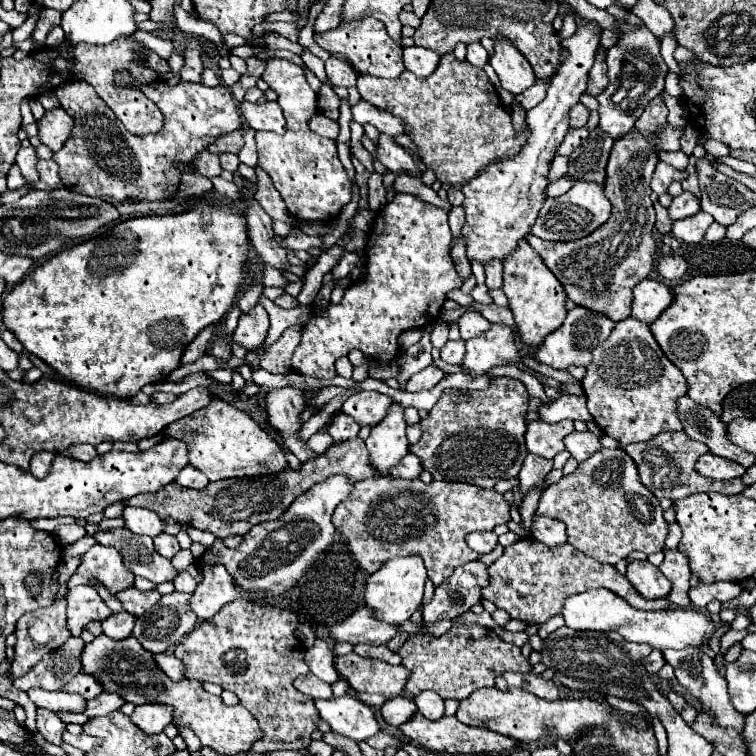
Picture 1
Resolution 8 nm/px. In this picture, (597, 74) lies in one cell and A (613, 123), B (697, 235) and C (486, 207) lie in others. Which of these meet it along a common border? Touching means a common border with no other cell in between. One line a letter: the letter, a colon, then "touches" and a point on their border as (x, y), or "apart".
A: touches (607, 74)
B: apart
C: touches (588, 72)

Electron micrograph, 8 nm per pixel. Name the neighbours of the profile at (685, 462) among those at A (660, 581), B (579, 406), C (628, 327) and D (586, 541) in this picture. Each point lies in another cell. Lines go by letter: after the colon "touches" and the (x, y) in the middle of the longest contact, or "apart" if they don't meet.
A: apart
B: apart
C: touches (653, 436)
D: touches (639, 475)

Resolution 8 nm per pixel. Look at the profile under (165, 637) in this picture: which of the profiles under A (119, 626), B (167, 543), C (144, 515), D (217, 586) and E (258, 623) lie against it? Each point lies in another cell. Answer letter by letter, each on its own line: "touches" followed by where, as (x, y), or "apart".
A: touches (134, 626)
B: apart
C: apart
D: touches (191, 609)
E: touches (185, 635)

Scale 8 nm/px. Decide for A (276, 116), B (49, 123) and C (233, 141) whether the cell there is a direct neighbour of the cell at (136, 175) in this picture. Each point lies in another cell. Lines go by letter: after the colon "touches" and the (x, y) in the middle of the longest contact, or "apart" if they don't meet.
A: touches (241, 115)
B: touches (70, 130)
C: touches (223, 135)

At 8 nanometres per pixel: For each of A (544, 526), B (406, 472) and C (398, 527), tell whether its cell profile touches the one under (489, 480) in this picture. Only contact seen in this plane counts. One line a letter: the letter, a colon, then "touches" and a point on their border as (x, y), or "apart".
A: apart
B: touches (418, 457)
C: touches (464, 482)

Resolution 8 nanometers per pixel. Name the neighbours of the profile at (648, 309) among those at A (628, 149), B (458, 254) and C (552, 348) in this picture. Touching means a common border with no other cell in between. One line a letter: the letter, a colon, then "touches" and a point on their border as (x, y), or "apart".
A: touches (632, 293)
B: apart
C: apart

